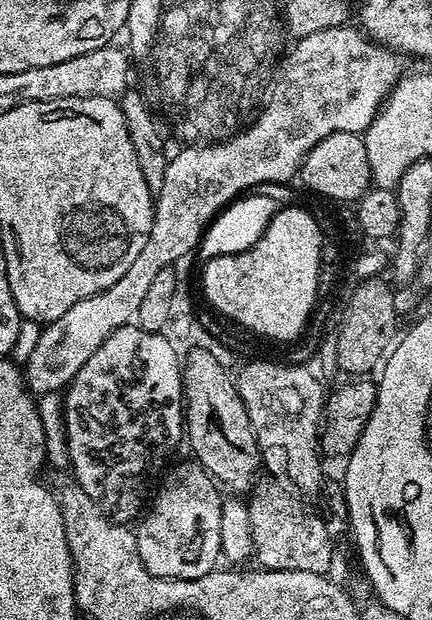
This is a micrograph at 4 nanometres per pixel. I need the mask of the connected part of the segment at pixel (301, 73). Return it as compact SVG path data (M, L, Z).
M356 26L318 30L306 38L295 41L291 46L292 53L289 56L287 53L283 57L278 75L271 81L266 99L255 113L256 121L248 129L245 127L237 131L229 140L193 143L193 148L184 148L176 157L173 155L169 159L168 165L164 168L162 190L154 198L152 239L146 242L146 246L142 246L142 254L134 258L134 263L126 269L126 274L122 274L122 278L118 278L114 286L90 298L82 298L82 302L74 302L74 306L70 306L70 310L66 310L62 318L54 318L39 329L34 340L36 345L29 350L28 361L23 361L22 364L22 375L29 392L43 394L67 389L74 374L78 374L78 370L86 366L90 354L94 354L94 350L98 350L98 346L102 346L102 342L106 342L106 338L110 338L114 330L135 321L138 306L142 306L144 295L154 282L158 270L175 265L175 260L180 260L183 256L192 256L197 251L205 229L221 209L241 194L259 189L261 185L286 185L284 183L291 176L295 177L299 173L300 163L306 158L308 151L318 146L322 138L335 132L364 133L372 125L376 113L406 71L405 57L401 53L393 52L391 48L376 43L371 36Z

